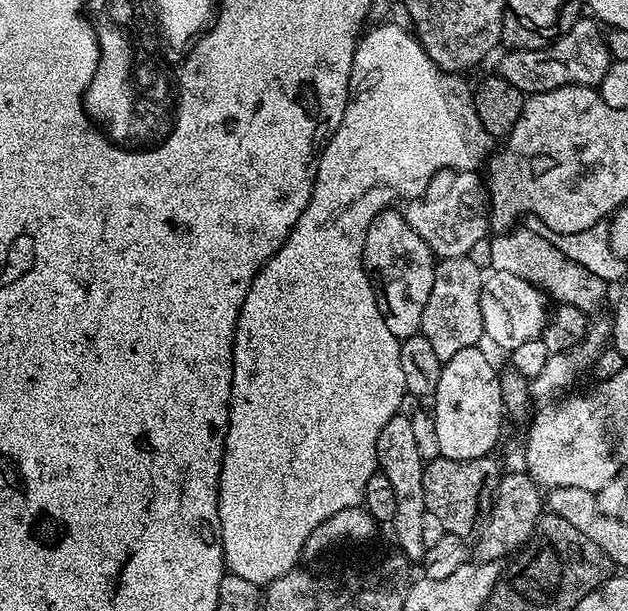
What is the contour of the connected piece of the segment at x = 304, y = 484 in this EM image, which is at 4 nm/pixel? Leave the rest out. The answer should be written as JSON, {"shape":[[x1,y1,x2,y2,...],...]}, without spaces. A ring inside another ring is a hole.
{"shape":[[380,21,361,34,354,53,352,76,348,80,348,104,346,113,333,135,319,152,314,168,312,196,306,209,298,217,294,229,286,237,282,249,270,257,270,261,254,277,246,301,242,301,240,316,236,322,236,336,232,346,232,400,228,406,228,432,224,442,224,460,220,466,220,532,224,546,224,566,231,574,257,585,267,585,278,577,290,573,304,555,304,546,314,529,322,525,336,513,344,509,359,507,364,501,366,481,378,469,378,436,386,421,397,415,405,392,400,360,400,340,386,329,386,321,378,309,376,294,364,267,364,238,374,221,383,211,389,210,396,202,416,199,430,185,430,181,440,171,472,169,476,159,483,160,486,134,482,122,475,113,473,88,456,73,440,70,430,61,428,54,408,27,400,27,391,21]]}

